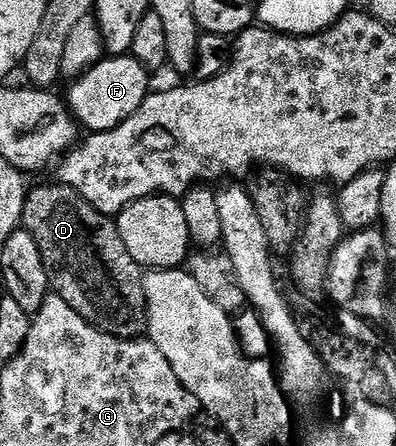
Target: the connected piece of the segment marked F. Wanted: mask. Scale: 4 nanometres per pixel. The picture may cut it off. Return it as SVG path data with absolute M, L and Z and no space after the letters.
M108 56L87 70L82 77L76 77L70 82L71 90L65 93L65 104L82 128L84 125L91 133L104 133L121 125L135 114L137 107L141 107L141 103L149 96L147 77L149 71L141 67L135 57Z

